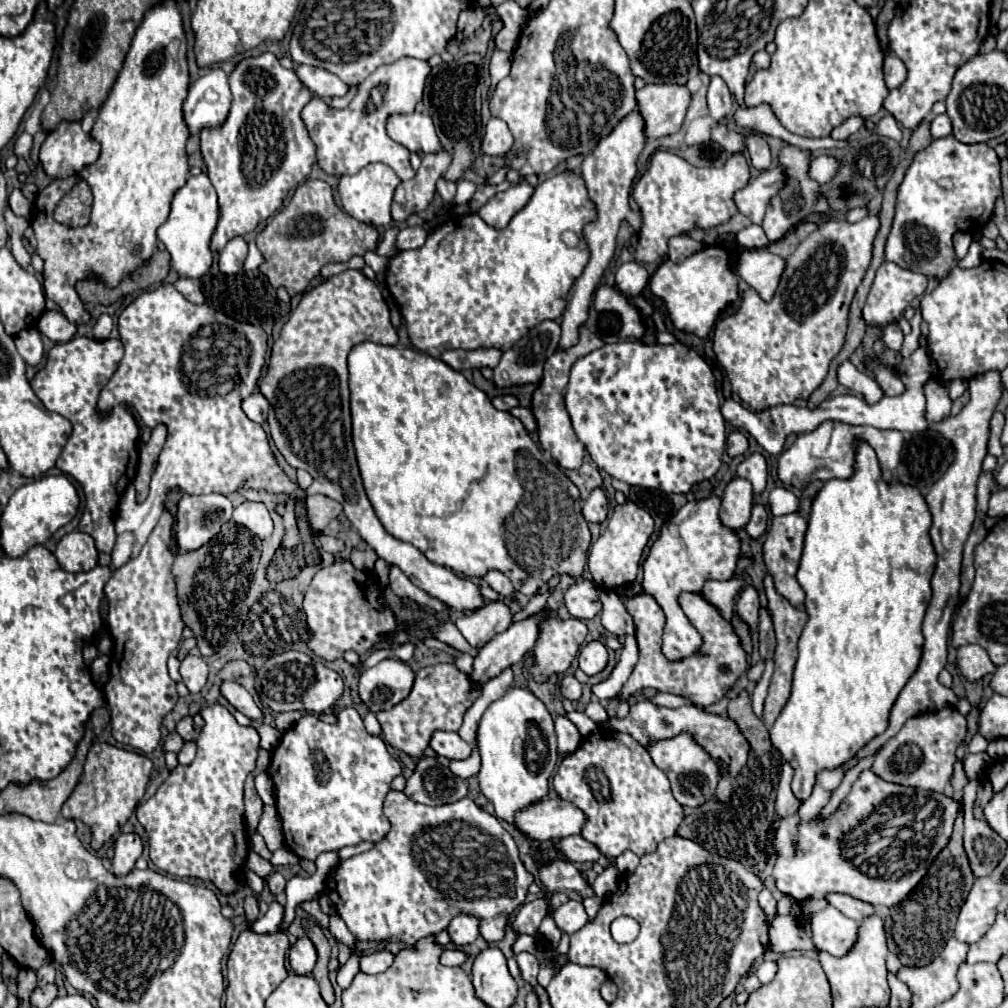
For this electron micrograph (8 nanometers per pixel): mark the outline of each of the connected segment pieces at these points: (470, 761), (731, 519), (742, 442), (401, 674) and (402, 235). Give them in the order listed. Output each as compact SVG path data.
M472 746L472 754L464 760L452 760L450 762L450 770L460 776L460 778L472 778L480 772L480 754L478 754L478 746Z
M734 478L732 482L728 482L722 496L722 508L720 508L722 524L732 530L744 528L750 520L752 504L754 504L752 484L746 478Z
M730 432L728 434L728 440L726 440L726 452L728 452L728 456L740 456L740 454L744 454L748 450L748 440L746 440L746 436L742 434L742 432Z
M384 658L374 668L360 674L360 700L372 710L390 710L408 698L414 684L412 668L396 658Z
M408 226L398 232L396 246L398 250L414 250L414 248L424 246L426 238L428 238L428 232L422 226Z

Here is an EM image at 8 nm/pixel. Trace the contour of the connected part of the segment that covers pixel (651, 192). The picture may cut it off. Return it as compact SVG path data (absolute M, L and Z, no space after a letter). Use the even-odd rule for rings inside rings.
M656 152L652 156L650 168L642 174L632 190L636 204L642 214L642 230L638 234L638 244L634 258L638 262L662 260L668 252L668 240L672 236L690 232L694 228L712 228L726 224L738 210L732 202L732 194L742 190L750 180L748 162L742 154L732 154L722 168L696 168L684 158L670 152Z

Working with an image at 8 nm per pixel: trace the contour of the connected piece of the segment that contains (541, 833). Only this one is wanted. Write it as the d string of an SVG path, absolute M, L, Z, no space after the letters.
M556 796L530 804L516 814L516 826L520 832L538 842L580 834L584 822L586 818L582 810L576 810L572 802L564 802Z

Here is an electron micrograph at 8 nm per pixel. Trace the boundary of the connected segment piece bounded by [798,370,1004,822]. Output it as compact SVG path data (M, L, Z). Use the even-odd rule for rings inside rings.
M998 370L984 372L982 376L976 376L974 380L970 380L970 404L966 404L958 416L950 416L944 422L932 424L932 428L938 430L940 434L944 434L952 442L952 446L956 448L956 462L946 470L946 474L924 496L928 510L932 514L930 538L932 538L932 544L934 544L934 550L938 556L936 570L932 576L932 600L928 604L924 624L922 624L922 632L926 638L924 654L922 654L918 670L908 680L908 684L900 692L896 704L892 706L890 726L886 728L886 732L880 734L878 738L874 738L866 748L862 748L846 766L842 766L838 770L824 770L818 774L818 784L816 784L812 796L808 800L800 802L800 808L798 808L798 814L800 814L800 818L804 818L804 822L808 822L808 818L814 818L826 806L832 792L842 782L844 772L848 768L852 768L860 758L874 754L876 748L882 746L888 738L896 736L908 718L926 714L928 710L942 710L944 706L956 706L958 704L958 698L952 692L952 688L946 688L938 682L938 674L944 668L946 656L948 656L948 632L950 632L950 622L952 622L952 614L954 614L954 608L958 602L958 588L960 588L962 548L964 548L964 542L972 530L972 522L976 518L976 482L980 476L982 460L988 454L986 452L986 448L988 448L988 422L990 422L992 414L996 412L996 406L1002 398L1002 392L1004 392L1004 384L1000 382L1000 372Z

